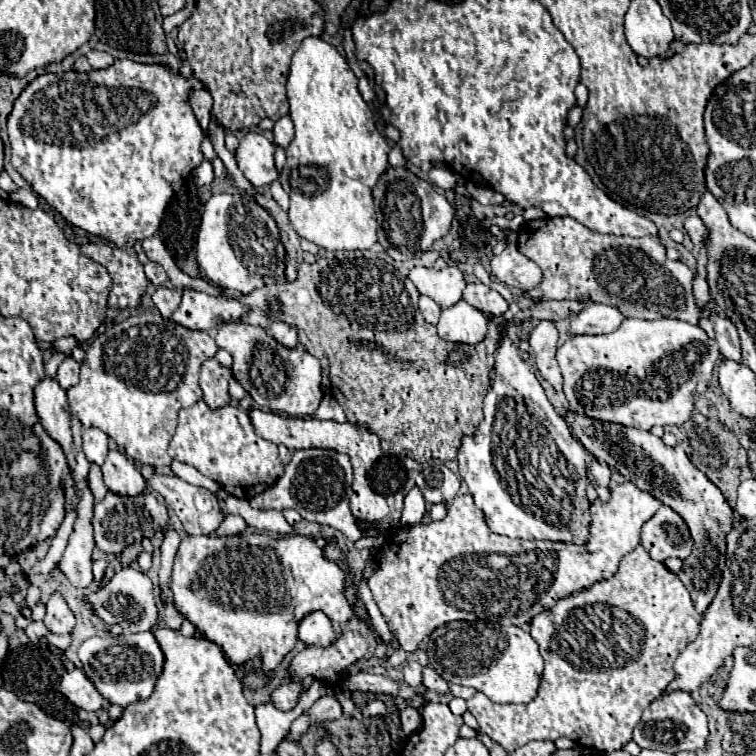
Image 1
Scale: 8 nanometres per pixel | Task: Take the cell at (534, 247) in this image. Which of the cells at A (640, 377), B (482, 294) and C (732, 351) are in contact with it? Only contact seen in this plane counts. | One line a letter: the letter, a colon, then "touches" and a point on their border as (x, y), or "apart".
A: touches (664, 317)
B: apart
C: touches (718, 316)

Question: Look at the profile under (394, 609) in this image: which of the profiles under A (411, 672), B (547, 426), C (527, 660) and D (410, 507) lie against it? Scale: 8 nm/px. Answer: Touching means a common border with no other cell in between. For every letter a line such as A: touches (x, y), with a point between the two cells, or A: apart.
A: apart
B: touches (530, 539)
C: touches (482, 620)
D: touches (411, 524)

